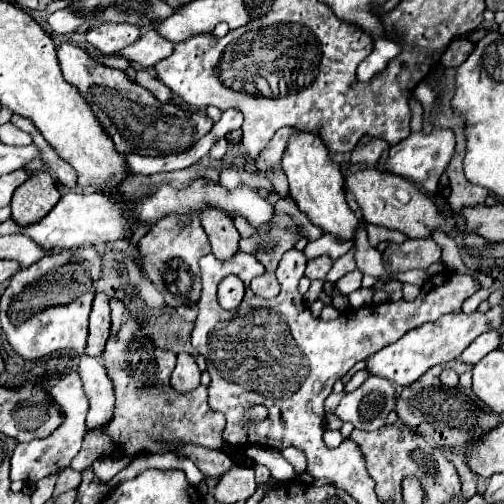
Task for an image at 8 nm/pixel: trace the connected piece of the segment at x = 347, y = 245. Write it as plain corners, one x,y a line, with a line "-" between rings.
321,235
317,241
309,241
305,247
305,255
307,259
311,257
319,257
319,255
329,255
331,259
339,259
341,255
345,255
349,249
353,247
353,239
343,241
335,235

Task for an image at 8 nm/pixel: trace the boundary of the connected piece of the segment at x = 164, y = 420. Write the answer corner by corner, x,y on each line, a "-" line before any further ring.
129,319
127,325
121,327
119,335
111,335
105,345
101,361
113,379
117,391
117,409
109,425
87,431
81,451
71,461
71,469
75,471
83,471
101,457
135,457
143,455
145,449
153,455
175,451
175,445
181,441
207,449
221,449
225,415
207,405
207,391
203,385
187,395
173,393
169,377
175,367
175,353
155,347
141,329
141,321

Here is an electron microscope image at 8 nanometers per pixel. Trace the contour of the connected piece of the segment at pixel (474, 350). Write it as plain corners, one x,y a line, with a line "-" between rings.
493,329
493,331
487,331
483,335
479,335
463,353
461,353
461,359
469,365
475,365
477,361
481,361
481,357
485,357
487,353
495,351
501,347
501,331
499,329

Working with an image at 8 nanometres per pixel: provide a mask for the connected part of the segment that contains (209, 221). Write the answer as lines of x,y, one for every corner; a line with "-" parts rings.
215,207
203,209
199,219
205,233
209,235
213,255
217,259
233,257
233,253
237,253
239,249
239,239
241,239
239,231
233,225
233,219
223,209
215,209

